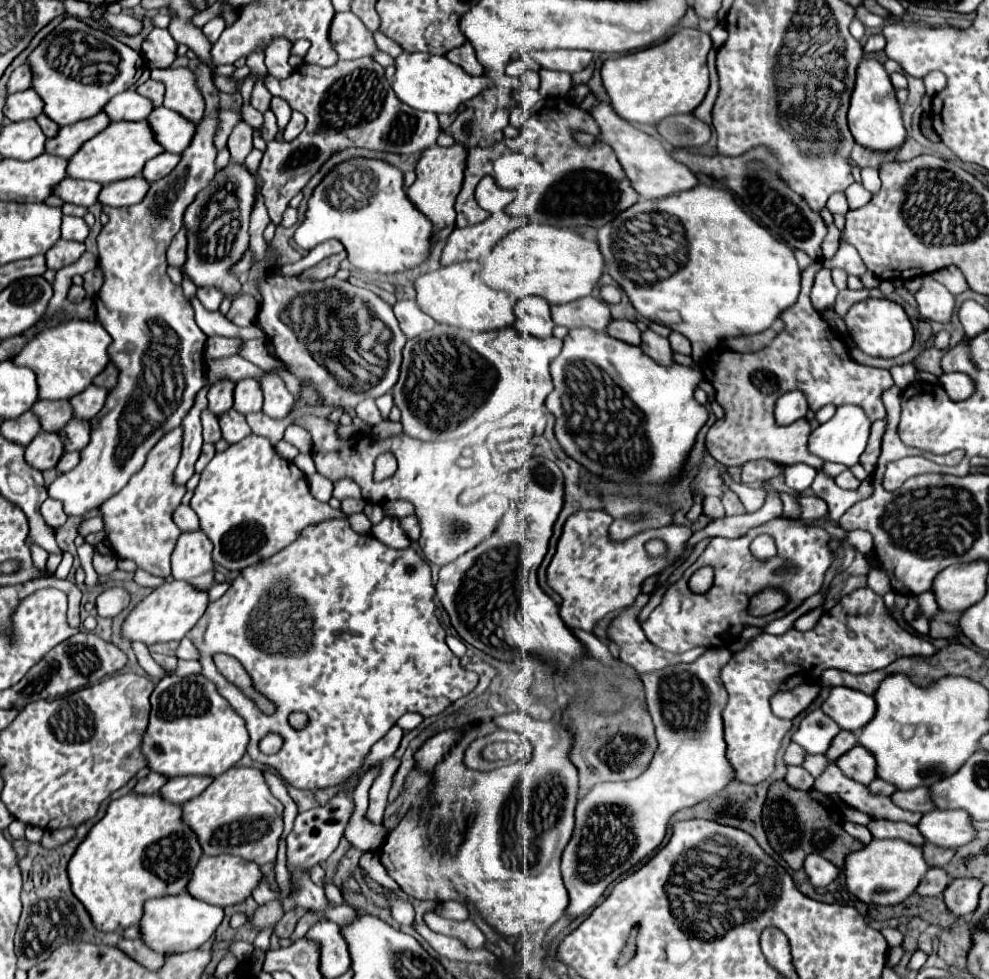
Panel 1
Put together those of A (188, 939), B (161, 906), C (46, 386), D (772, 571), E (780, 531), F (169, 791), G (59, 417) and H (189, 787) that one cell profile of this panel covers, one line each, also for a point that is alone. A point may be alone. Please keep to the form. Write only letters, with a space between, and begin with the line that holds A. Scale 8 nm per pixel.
A B
C
D E
F H
G

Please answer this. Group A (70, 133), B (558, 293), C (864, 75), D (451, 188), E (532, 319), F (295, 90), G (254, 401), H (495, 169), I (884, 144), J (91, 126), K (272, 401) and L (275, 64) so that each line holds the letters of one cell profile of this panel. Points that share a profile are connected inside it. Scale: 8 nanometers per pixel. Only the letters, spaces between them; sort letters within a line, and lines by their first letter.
A J
B
C I
D
E
F
G
H
K
L

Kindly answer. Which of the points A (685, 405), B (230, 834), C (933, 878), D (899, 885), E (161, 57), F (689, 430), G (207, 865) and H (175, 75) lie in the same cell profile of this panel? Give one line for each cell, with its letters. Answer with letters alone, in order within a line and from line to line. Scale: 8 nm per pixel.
A F
B
C
D
E
G
H

